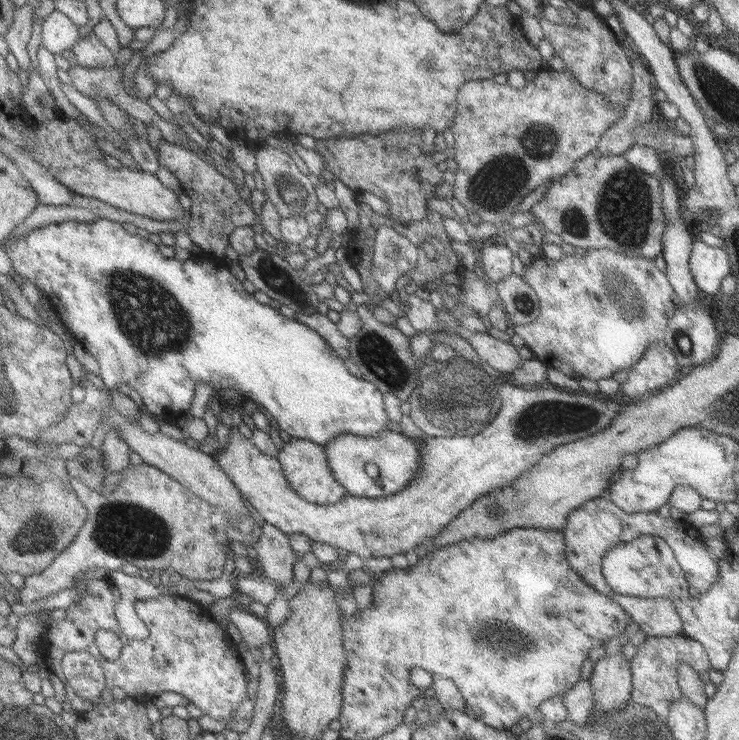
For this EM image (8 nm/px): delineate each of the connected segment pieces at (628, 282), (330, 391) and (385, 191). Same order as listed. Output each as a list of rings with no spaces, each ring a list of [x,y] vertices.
[[[587,249],[586,253],[581,255],[564,255],[563,258],[549,259],[538,253],[534,254],[532,261],[527,265],[523,265],[523,282],[533,290],[538,300],[538,315],[533,322],[527,324],[515,324],[513,327],[514,334],[525,343],[524,346],[531,351],[533,358],[543,363],[546,367],[560,370],[565,376],[574,378],[574,376],[582,376],[587,380],[594,380],[610,378],[613,372],[623,370],[630,367],[634,362],[638,362],[641,358],[643,350],[647,349],[652,343],[661,341],[667,326],[668,317],[672,312],[679,308],[680,301],[675,292],[669,286],[666,276],[663,276],[661,270],[657,270],[653,266],[653,260],[645,260],[641,257],[633,257],[624,254],[617,254],[617,251],[609,249]]]
[[[101,218],[95,222],[65,220],[55,222],[55,224],[47,224],[47,226],[31,230],[31,234],[21,236],[19,240],[9,236],[2,248],[10,257],[15,271],[31,280],[46,294],[52,308],[55,309],[75,341],[78,341],[85,351],[96,359],[100,366],[99,376],[105,386],[114,390],[120,385],[128,385],[140,394],[145,407],[153,415],[162,417],[171,416],[177,412],[187,412],[193,404],[195,388],[203,382],[209,384],[215,393],[219,392],[221,388],[233,388],[245,400],[261,404],[292,439],[306,440],[323,446],[327,441],[332,441],[341,435],[371,438],[383,430],[388,430],[387,417],[385,417],[385,409],[383,409],[383,393],[375,387],[375,384],[350,374],[345,369],[340,355],[328,346],[323,336],[317,334],[317,331],[298,320],[286,318],[278,308],[272,307],[270,304],[261,304],[259,300],[255,300],[253,294],[243,288],[243,282],[237,280],[231,274],[231,270],[227,268],[215,266],[213,262],[200,256],[192,256],[183,262],[175,258],[166,258],[159,252],[157,244],[151,240],[137,234],[130,234],[119,222]]]
[[[399,131],[393,134],[359,134],[355,138],[317,139],[313,151],[324,157],[324,168],[356,193],[368,192],[381,199],[389,209],[387,217],[396,223],[415,222],[426,216],[427,201],[438,198],[434,187],[443,178],[436,164],[421,152],[421,131],[409,134]]]

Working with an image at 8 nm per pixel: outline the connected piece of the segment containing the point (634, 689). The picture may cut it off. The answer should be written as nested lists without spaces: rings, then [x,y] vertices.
[[[683,635],[674,637],[645,637],[645,641],[636,646],[635,653],[628,660],[630,673],[630,700],[639,706],[649,708],[657,720],[664,722],[669,704],[680,696],[676,684],[676,669],[679,664],[687,664],[697,675],[710,670],[705,649],[699,642]]]

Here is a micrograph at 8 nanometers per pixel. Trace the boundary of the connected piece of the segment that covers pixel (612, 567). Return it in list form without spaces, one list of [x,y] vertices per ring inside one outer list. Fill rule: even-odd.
[[[638,536],[637,554],[605,554],[600,563],[605,584],[620,597],[659,599],[659,548],[655,536]]]

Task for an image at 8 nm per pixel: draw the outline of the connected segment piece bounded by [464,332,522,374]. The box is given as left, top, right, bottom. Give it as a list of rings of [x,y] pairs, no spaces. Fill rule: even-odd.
[[[486,332],[466,333],[464,339],[479,360],[501,373],[508,374],[522,362],[515,346],[504,340],[496,340]]]

